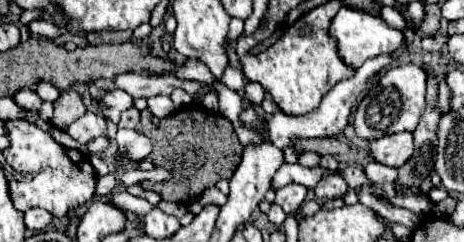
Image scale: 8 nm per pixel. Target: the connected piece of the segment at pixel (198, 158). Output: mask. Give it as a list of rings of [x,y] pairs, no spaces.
[[[201,107],[183,109],[171,117],[161,119],[159,125],[153,125],[152,117],[149,109],[141,111],[141,120],[135,131],[149,137],[153,143],[153,151],[147,159],[171,171],[173,177],[165,183],[143,181],[141,187],[159,193],[163,201],[187,203],[193,195],[201,195],[205,189],[213,187],[219,179],[231,179],[241,161],[239,153],[243,151],[243,147],[227,117],[219,113],[205,113]]]

